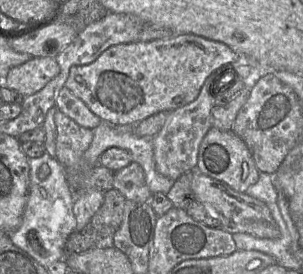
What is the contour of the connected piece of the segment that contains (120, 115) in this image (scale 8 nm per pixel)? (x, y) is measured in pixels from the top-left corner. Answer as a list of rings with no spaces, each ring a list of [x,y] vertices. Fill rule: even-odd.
[[[194,34],[173,35],[111,46],[94,62],[72,66],[65,87],[103,122],[136,125],[158,112],[173,111],[193,102],[212,73],[238,60],[239,54],[224,43]]]

